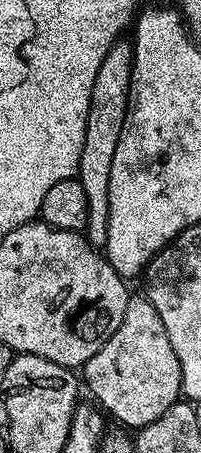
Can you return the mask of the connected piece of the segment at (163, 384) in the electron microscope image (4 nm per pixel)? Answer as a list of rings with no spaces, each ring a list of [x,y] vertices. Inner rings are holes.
[[[147,296],[129,297],[126,304],[126,316],[122,316],[122,324],[118,324],[118,332],[102,344],[94,356],[85,362],[82,367],[82,382],[88,385],[88,390],[97,398],[101,411],[113,414],[124,426],[139,428],[158,420],[166,408],[170,408],[175,402],[181,401],[182,387],[180,385],[180,365],[178,356],[174,356],[174,348],[170,348],[170,340],[166,336],[166,328],[162,325],[162,316],[154,312],[154,304],[150,304]]]

